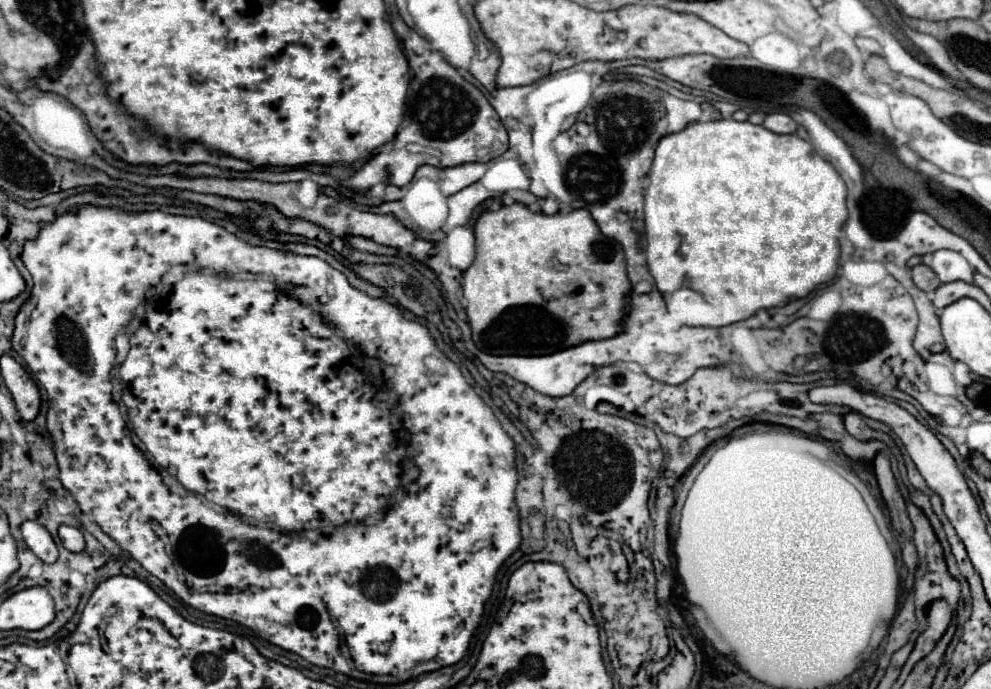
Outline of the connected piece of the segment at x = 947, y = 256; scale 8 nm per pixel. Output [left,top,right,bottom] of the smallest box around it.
[930,250,972,284]

